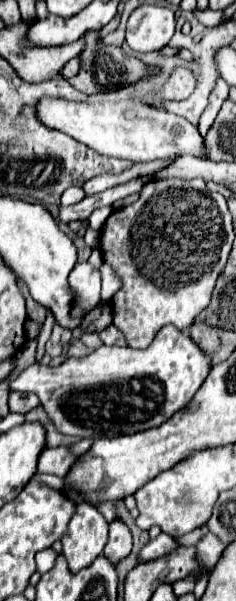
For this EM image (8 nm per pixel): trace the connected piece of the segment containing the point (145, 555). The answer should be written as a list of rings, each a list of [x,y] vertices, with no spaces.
[[[159,534],[159,538],[151,540],[147,546],[143,546],[137,554],[137,562],[149,562],[149,560],[157,560],[165,554],[169,554],[171,550],[177,548],[177,542],[167,536],[167,534]]]

